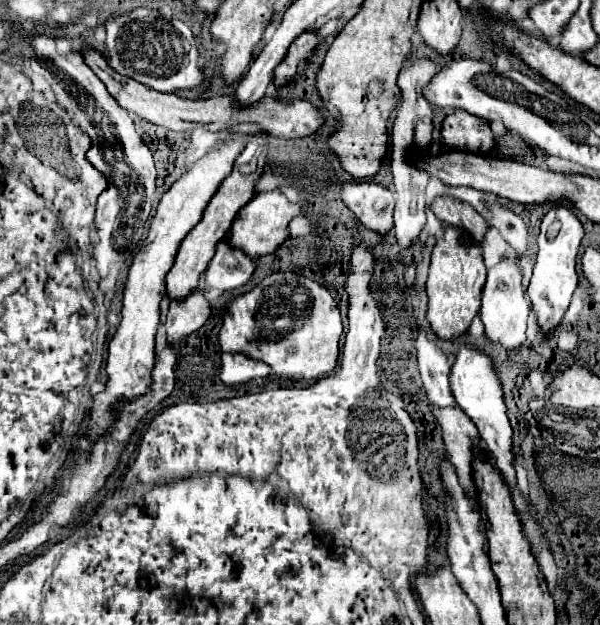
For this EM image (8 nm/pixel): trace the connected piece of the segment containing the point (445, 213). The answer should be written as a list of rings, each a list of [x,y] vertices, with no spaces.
[[[437,197],[431,205],[433,213],[437,215],[437,219],[445,225],[453,225],[453,227],[459,227],[459,229],[465,229],[467,235],[477,243],[481,245],[487,231],[489,231],[489,225],[487,221],[467,203],[461,203],[453,197]]]

